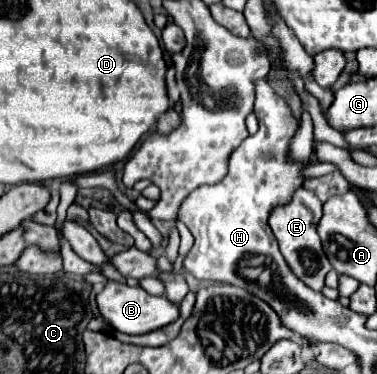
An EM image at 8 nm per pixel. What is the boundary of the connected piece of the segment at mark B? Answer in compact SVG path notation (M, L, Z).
M111 280L97 294L97 306L99 312L105 316L105 320L109 322L109 326L123 334L147 334L179 318L179 304L171 302L165 294L153 296L139 286L127 286L123 282L111 282Z

